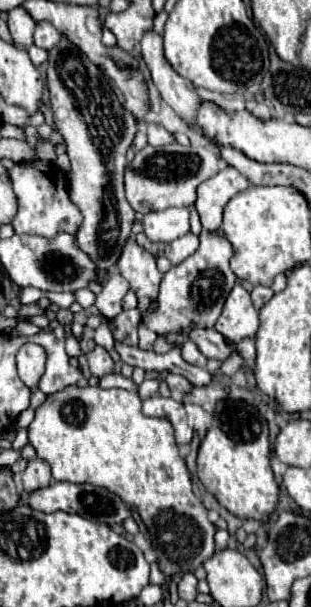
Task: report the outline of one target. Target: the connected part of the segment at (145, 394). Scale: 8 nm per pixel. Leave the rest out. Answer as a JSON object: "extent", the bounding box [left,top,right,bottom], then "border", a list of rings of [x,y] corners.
{"extent":[139,379,159,399],"border":[[[145,379],[143,383],[141,383],[141,387],[139,387],[139,397],[141,399],[149,399],[149,397],[153,397],[153,395],[157,395],[157,389],[159,389],[159,381],[157,379]]]}

